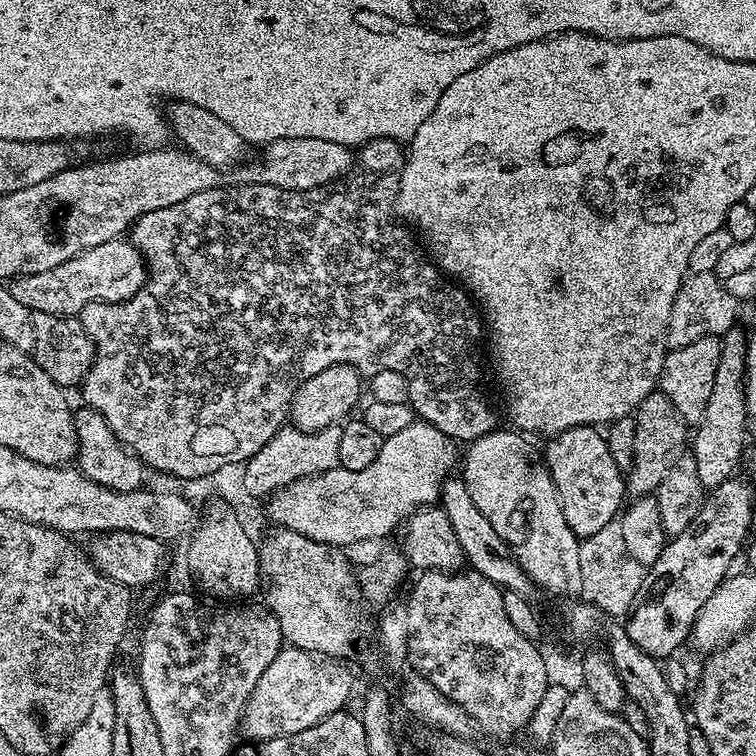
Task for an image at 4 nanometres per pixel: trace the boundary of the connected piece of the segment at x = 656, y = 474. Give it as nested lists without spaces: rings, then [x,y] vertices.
[[[659,390],[642,398],[634,413],[636,433],[632,447],[632,466],[626,472],[626,492],[629,497],[651,496],[656,487],[666,478],[670,466],[686,448],[690,440],[690,428],[674,410],[674,402]]]

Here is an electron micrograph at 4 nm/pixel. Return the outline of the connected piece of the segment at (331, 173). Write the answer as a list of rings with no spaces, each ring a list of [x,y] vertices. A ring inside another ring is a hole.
[[[282,138],[263,149],[264,160],[256,160],[231,169],[231,183],[265,184],[291,192],[309,192],[326,188],[345,177],[354,167],[354,152],[347,144],[326,142],[326,138]]]

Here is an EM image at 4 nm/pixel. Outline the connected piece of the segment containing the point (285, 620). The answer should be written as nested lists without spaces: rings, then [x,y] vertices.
[[[289,528],[273,529],[264,542],[259,545],[259,572],[264,604],[276,618],[282,629],[283,638],[287,645],[306,651],[318,651],[328,657],[352,662],[359,658],[358,664],[363,672],[378,678],[386,672],[383,656],[379,651],[367,652],[370,622],[368,620],[367,603],[362,599],[360,582],[352,570],[343,549],[332,544],[316,542],[298,534]]]

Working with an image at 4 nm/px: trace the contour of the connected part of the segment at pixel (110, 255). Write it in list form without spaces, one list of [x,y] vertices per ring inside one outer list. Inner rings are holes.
[[[121,238],[102,242],[102,246],[94,246],[94,250],[86,250],[70,262],[62,262],[62,266],[54,266],[54,270],[42,270],[38,274],[29,276],[17,276],[11,281],[10,290],[22,306],[26,306],[28,311],[41,312],[42,314],[54,314],[55,316],[79,317],[80,311],[89,304],[97,300],[107,304],[121,304],[123,300],[130,299],[148,281],[148,266],[144,263],[144,256],[127,239]]]

